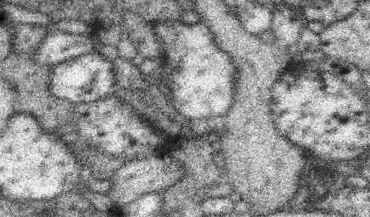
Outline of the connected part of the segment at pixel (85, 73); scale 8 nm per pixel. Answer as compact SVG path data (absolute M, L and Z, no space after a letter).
M91 51L86 54L66 59L51 67L48 79L48 91L57 99L64 99L69 103L79 103L99 99L117 89L114 83L112 62L106 60L99 51Z

